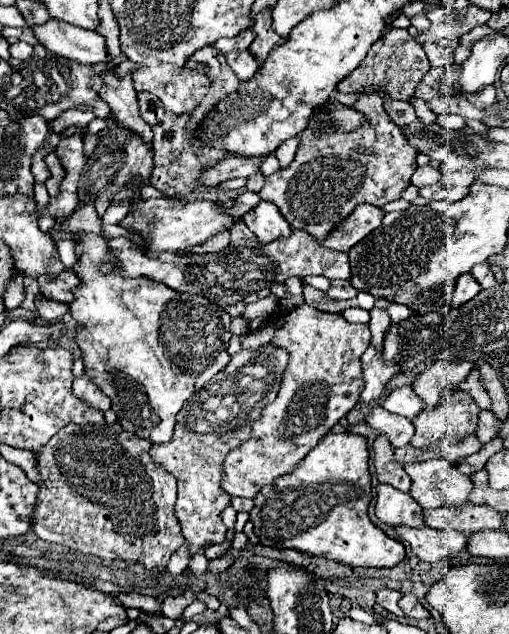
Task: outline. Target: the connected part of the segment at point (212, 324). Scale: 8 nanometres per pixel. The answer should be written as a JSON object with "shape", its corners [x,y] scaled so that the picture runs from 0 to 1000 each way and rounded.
{"shape":[[[151,326],[124,355],[128,364],[167,368],[151,383],[155,415],[147,421],[147,431],[163,446],[147,456],[147,475],[139,478],[139,497],[159,513],[159,522],[151,525],[151,544],[163,554],[159,563],[167,569],[171,588],[218,629],[218,645],[230,651],[238,674],[293,692],[297,699],[332,699],[340,692],[344,658],[360,636],[418,591],[426,591],[454,566],[442,554],[454,535],[454,500],[430,481],[411,478],[395,465],[371,468],[367,462],[340,459],[316,446],[301,446],[297,440],[246,440],[234,427],[198,434],[194,418],[214,412],[214,390],[206,390],[198,355],[202,349],[183,339],[183,326]]]}

